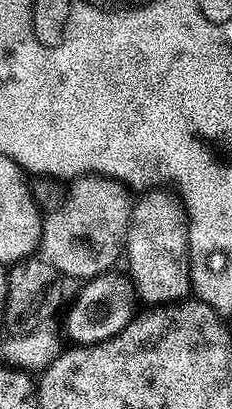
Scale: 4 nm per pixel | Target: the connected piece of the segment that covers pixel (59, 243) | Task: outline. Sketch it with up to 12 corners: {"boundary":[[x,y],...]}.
{"boundary":[[86,174],[44,217],[40,255],[84,282],[123,256],[130,189]]}

